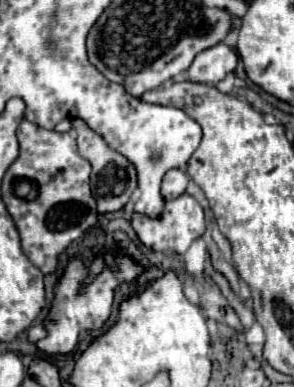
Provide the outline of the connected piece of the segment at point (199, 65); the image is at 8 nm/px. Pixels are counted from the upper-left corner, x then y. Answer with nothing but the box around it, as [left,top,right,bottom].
[189,43,237,85]

